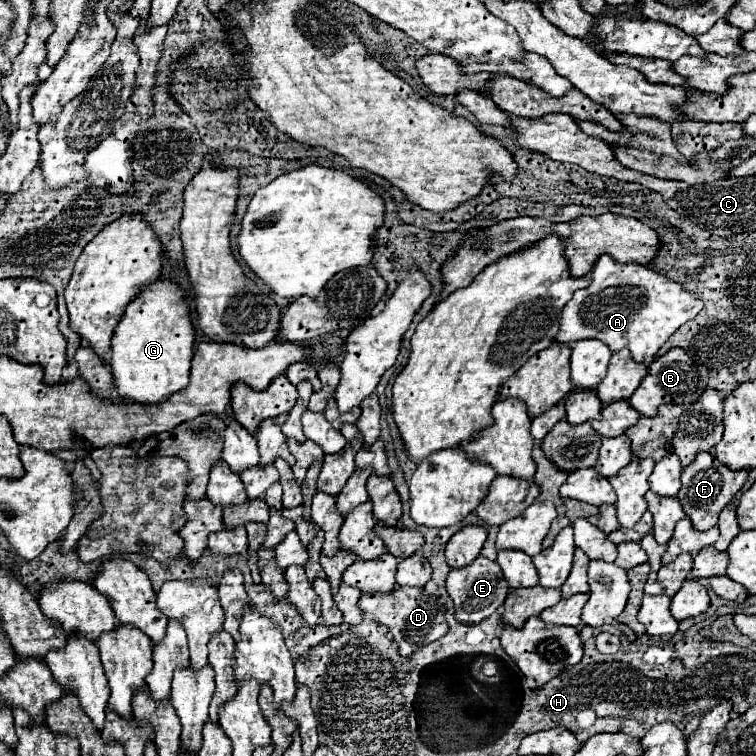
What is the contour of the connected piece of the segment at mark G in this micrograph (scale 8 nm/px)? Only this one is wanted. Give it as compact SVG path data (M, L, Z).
M157 278L129 302L113 334L109 366L115 376L115 394L133 398L139 404L157 404L161 398L183 390L189 384L195 328L189 304L179 284Z

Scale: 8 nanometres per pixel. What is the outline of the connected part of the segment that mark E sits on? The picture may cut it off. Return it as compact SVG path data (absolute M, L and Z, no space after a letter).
M479 556L465 568L455 568L447 574L447 592L455 602L455 618L463 624L479 624L487 616L491 616L507 596L507 582L501 574L501 566L495 560Z

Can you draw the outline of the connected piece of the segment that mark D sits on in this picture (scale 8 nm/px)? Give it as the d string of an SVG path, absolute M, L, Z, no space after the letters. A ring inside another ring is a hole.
M399 586L391 590L389 594L361 594L359 608L369 614L375 622L389 628L393 634L393 640L399 646L401 656L411 656L417 648L439 640L447 634L447 622L443 614L443 606L439 606L437 596L431 596L425 592L425 588L411 588L411 586Z

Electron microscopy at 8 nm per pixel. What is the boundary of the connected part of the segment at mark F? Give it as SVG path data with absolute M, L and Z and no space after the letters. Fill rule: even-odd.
M699 452L695 462L683 470L681 482L683 482L683 486L677 494L677 498L679 498L685 514L691 518L691 522L697 530L709 530L711 526L717 524L719 512L733 500L733 496L747 482L747 472L745 470L739 470L739 472L729 470L725 464L717 462L717 458L713 458L713 454Z

